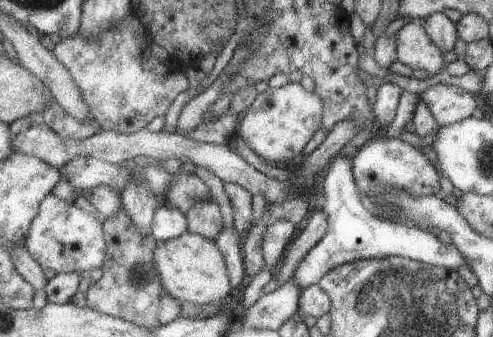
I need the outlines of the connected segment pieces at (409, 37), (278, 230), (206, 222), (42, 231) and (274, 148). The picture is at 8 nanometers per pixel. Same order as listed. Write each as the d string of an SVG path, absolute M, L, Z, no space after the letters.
M417 21L404 24L395 34L396 60L413 70L425 70L429 76L445 68L443 52L427 36Z
M277 221L266 226L261 237L262 257L267 268L274 272L284 256L286 246L295 236L295 227L287 221Z
M213 198L193 204L184 215L187 232L201 235L212 241L224 226L219 206Z
M49 193L41 203L40 213L33 221L26 247L41 266L50 268L55 273L91 271L102 265L106 245L103 237L104 230L101 230L101 224L93 216L77 208L74 203Z
M286 83L278 88L267 87L255 95L240 115L235 135L267 164L283 166L301 153L309 138L320 128L321 121L322 100L317 93L305 90L299 83Z

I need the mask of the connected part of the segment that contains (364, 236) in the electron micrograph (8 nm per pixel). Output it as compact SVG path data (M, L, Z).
M338 154L329 163L327 174L321 182L324 192L324 207L321 211L327 215L327 232L297 262L289 278L296 283L300 291L309 285L317 285L319 279L329 269L359 259L407 257L431 266L438 266L441 271L446 269L455 271L462 264L466 264L453 244L448 246L441 243L433 233L417 226L409 226L371 214L361 204L361 194L354 181L349 158Z

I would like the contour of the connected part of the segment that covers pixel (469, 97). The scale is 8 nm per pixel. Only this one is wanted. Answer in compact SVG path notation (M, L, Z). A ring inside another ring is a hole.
M434 84L426 88L419 98L426 104L439 127L477 113L475 96L456 85Z

